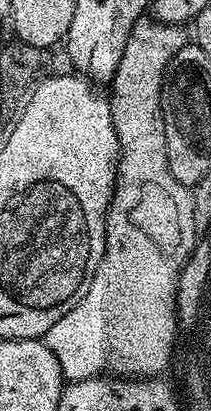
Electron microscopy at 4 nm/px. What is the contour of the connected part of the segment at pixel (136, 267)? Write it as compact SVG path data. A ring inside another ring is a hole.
M139 20L132 28L132 32L128 36L128 44L124 48L124 56L120 56L120 64L116 68L112 79L114 94L111 93L109 95L112 124L116 128L116 136L118 137L118 160L116 163L114 197L111 198L110 209L106 212L106 247L104 248L104 256L96 268L96 276L92 276L92 284L88 288L84 300L80 300L80 304L76 304L76 308L72 308L72 312L64 312L64 316L60 316L60 320L56 320L56 324L52 324L52 328L48 328L48 332L44 336L45 344L52 352L52 356L56 356L56 360L60 364L60 372L67 383L83 382L89 378L97 378L99 376L125 376L135 380L146 380L151 376L161 375L158 373L169 362L171 365L172 355L176 350L176 295L178 292L179 274L182 272L183 266L189 260L195 247L194 200L191 191L187 187L181 186L176 180L176 176L172 176L172 172L168 168L166 145L164 144L164 128L162 127L162 76L166 73L166 66L172 60L172 56L176 56L176 52L180 52L182 47L187 45L188 34L187 31L185 34L182 31L185 29L178 24L167 24L157 20L146 21Z

